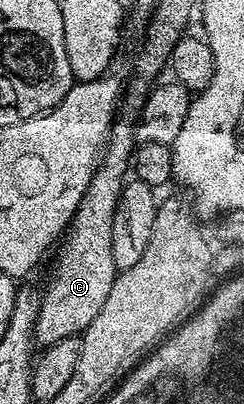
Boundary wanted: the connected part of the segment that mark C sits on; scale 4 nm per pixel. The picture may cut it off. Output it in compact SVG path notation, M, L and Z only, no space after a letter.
M115 122L110 128L110 139L98 161L98 168L94 170L92 181L76 209L74 219L66 228L65 236L57 248L60 256L82 259L82 263L58 264L46 283L46 292L40 295L32 339L35 344L42 343L43 348L81 336L88 325L92 325L92 317L100 313L100 305L104 305L108 293L112 293L114 276L119 272L112 257L112 221L116 217L116 205L120 201L122 185L127 178L126 169L128 173L135 148L135 124Z

